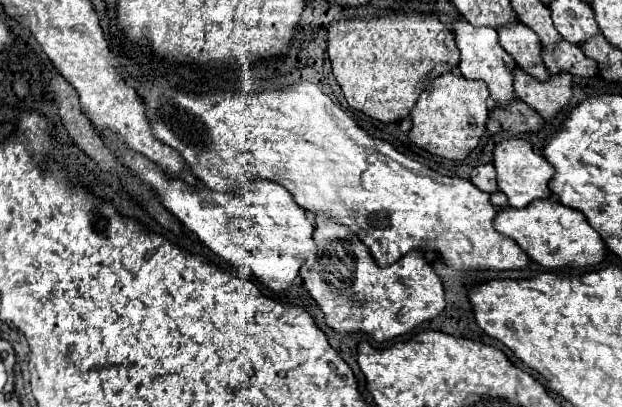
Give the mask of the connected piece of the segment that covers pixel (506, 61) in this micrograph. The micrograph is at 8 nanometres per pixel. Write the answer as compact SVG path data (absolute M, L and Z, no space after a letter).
M458 18L454 22L454 34L456 34L456 46L460 48L460 74L470 80L482 80L486 82L492 100L498 108L506 108L510 102L516 100L514 88L512 88L512 70L516 68L516 62L502 46L498 44L498 34L494 28L488 26L472 26L466 20Z

